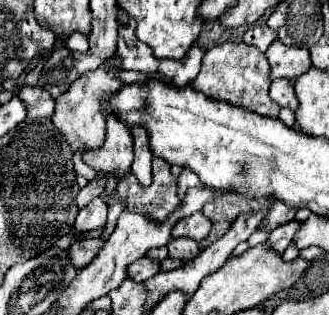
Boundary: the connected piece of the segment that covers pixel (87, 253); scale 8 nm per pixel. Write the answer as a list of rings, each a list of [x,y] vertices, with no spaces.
[[[84,238],[84,240],[76,242],[76,244],[72,244],[72,246],[70,246],[72,264],[74,264],[76,268],[88,266],[88,264],[98,256],[98,252],[102,250],[102,244],[104,244],[104,242],[106,242],[104,238]]]

